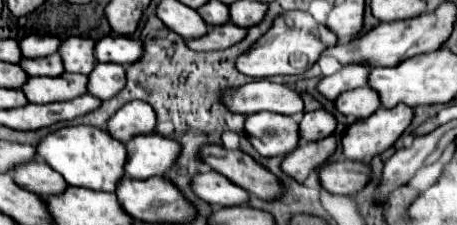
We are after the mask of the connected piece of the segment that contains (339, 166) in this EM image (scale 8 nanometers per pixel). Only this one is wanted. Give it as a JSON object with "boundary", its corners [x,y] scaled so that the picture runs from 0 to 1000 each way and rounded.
{"boundary":[[[729,716],[702,742],[698,796],[702,822],[733,867],[772,867],[786,858],[812,787],[812,733],[790,716]]]}

